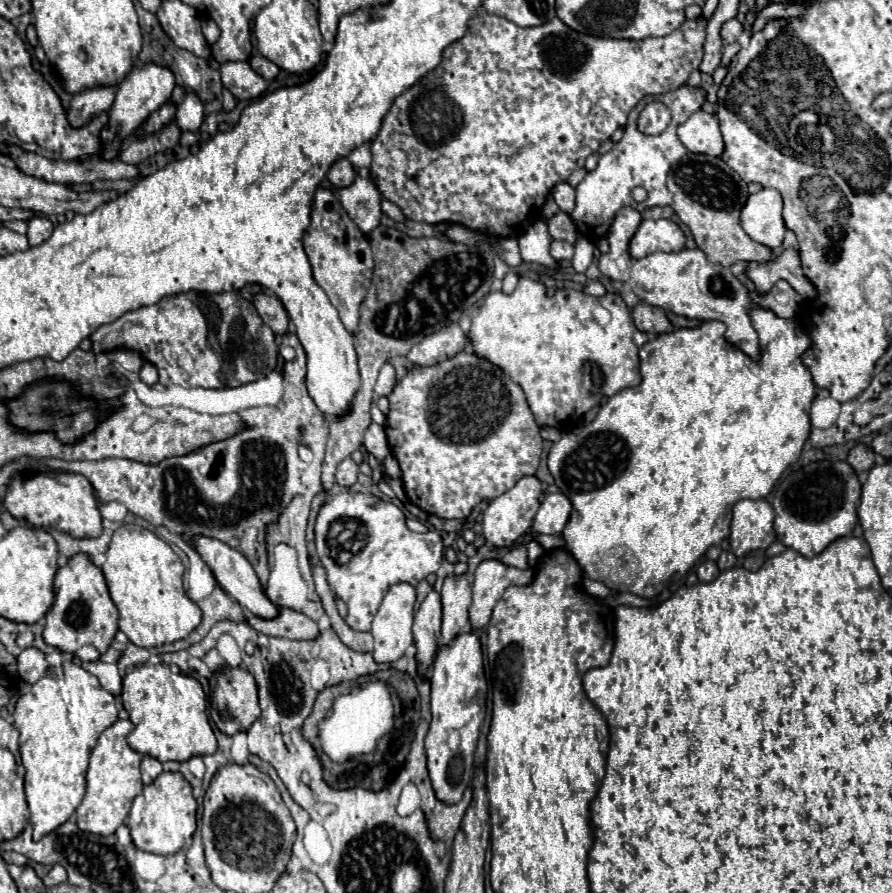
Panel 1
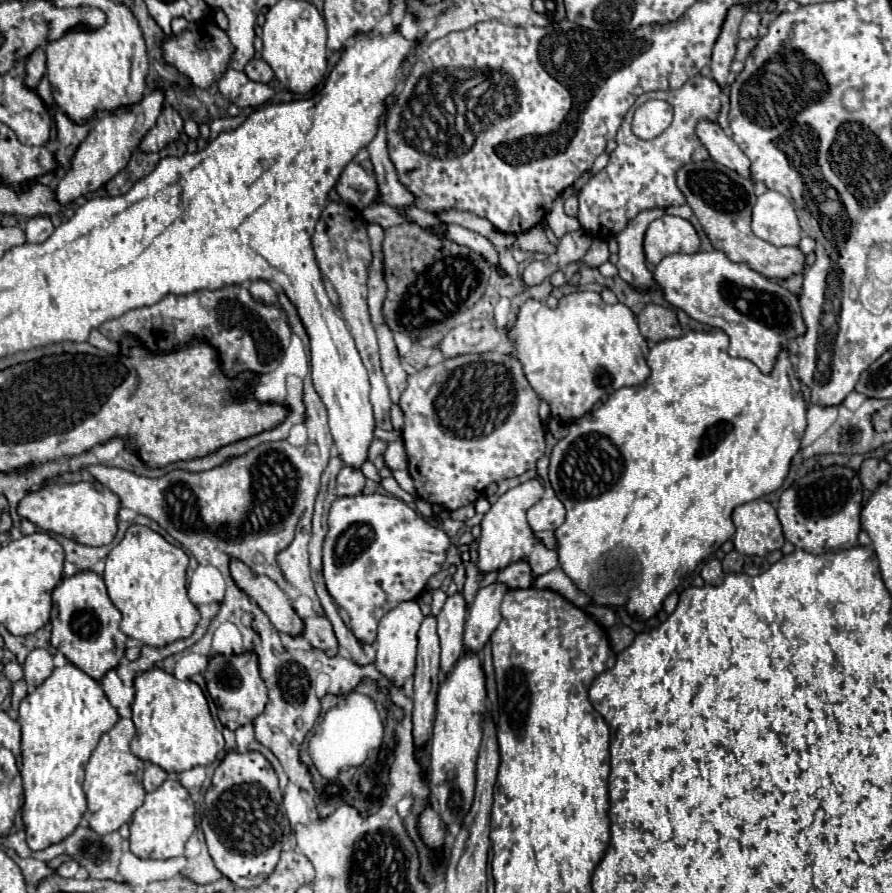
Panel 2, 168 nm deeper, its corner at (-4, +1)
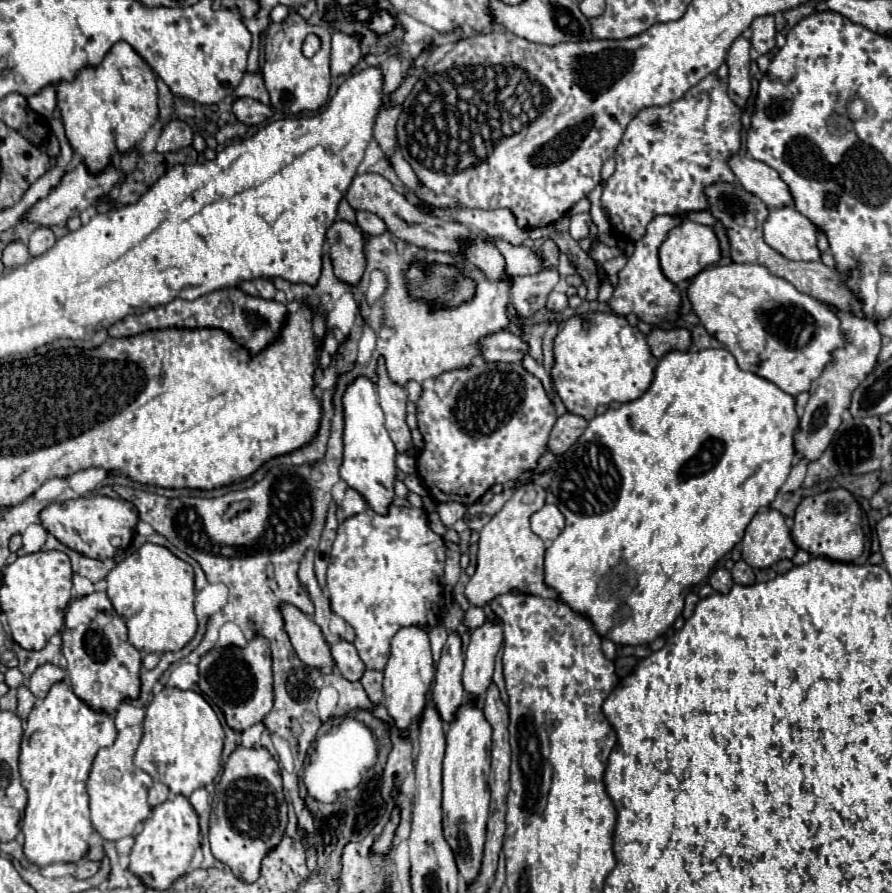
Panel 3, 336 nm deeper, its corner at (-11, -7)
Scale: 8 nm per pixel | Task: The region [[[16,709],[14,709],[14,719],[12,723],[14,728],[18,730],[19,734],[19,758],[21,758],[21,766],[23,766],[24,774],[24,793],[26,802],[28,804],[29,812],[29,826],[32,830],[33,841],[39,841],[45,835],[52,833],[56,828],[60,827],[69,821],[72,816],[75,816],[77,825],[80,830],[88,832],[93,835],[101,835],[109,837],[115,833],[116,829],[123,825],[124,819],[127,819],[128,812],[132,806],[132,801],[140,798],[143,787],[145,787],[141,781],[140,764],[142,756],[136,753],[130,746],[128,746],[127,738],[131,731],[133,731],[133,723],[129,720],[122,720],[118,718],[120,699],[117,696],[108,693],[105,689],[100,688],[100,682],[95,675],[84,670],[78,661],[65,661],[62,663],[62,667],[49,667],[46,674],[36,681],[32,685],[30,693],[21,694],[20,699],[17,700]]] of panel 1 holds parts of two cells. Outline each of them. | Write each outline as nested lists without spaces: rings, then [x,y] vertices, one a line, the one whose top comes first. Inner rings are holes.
[[[65,661],[62,667],[49,667],[46,674],[32,685],[30,693],[21,694],[14,709],[12,723],[19,734],[19,758],[23,766],[24,793],[28,804],[29,826],[33,841],[39,841],[45,835],[75,816],[86,794],[86,771],[92,748],[96,746],[100,733],[116,722],[120,699],[100,688],[95,675],[84,670],[78,661]]]
[[[117,719],[113,725],[100,733],[96,746],[92,748],[86,771],[86,794],[76,808],[75,818],[80,830],[93,835],[109,837],[127,819],[132,801],[140,798],[143,787],[140,764],[142,756],[128,746],[127,738],[133,731],[129,720]]]

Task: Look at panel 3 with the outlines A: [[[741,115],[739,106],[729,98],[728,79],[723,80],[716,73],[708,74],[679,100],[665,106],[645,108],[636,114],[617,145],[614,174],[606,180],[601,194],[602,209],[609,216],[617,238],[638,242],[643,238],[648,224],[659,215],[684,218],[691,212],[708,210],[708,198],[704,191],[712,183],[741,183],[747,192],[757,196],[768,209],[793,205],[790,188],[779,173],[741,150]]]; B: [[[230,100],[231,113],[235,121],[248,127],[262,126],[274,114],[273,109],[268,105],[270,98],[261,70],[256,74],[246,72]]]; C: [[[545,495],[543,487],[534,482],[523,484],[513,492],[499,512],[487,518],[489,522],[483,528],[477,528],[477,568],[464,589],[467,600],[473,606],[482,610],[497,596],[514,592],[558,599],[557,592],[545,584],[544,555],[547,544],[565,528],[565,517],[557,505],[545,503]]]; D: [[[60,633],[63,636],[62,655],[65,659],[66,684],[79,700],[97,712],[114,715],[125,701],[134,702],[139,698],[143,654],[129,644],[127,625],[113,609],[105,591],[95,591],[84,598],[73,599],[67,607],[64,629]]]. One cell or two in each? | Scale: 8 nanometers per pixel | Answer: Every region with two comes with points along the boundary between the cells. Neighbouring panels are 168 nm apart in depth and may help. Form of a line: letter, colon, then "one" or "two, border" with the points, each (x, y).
A: two, border (741, 150), (728, 161), (729, 167), (738, 182)
B: two, border (231, 101), (238, 97), (251, 97), (267, 105)
C: two, border (546, 503), (530, 516), (529, 527), (547, 543)
D: one

